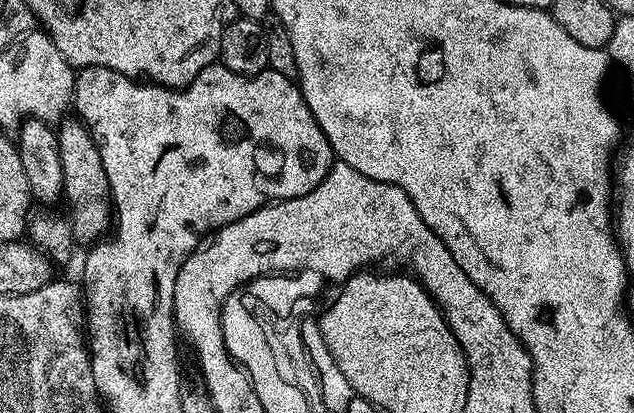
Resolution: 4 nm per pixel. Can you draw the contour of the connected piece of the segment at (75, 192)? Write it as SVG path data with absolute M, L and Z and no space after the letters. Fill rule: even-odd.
M81 120L70 121L63 121L56 130L60 168L64 168L64 198L65 201L70 201L70 227L75 243L97 243L103 237L101 234L106 229L109 231L112 226L110 185L104 172L104 160L100 160L100 148L96 148L96 140L92 140L90 130Z

